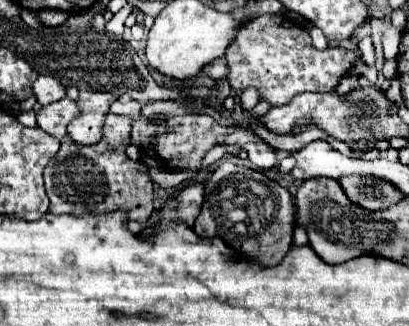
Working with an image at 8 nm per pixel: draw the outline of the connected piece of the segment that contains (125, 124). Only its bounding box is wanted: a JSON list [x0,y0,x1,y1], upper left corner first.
[37,97,155,225]

